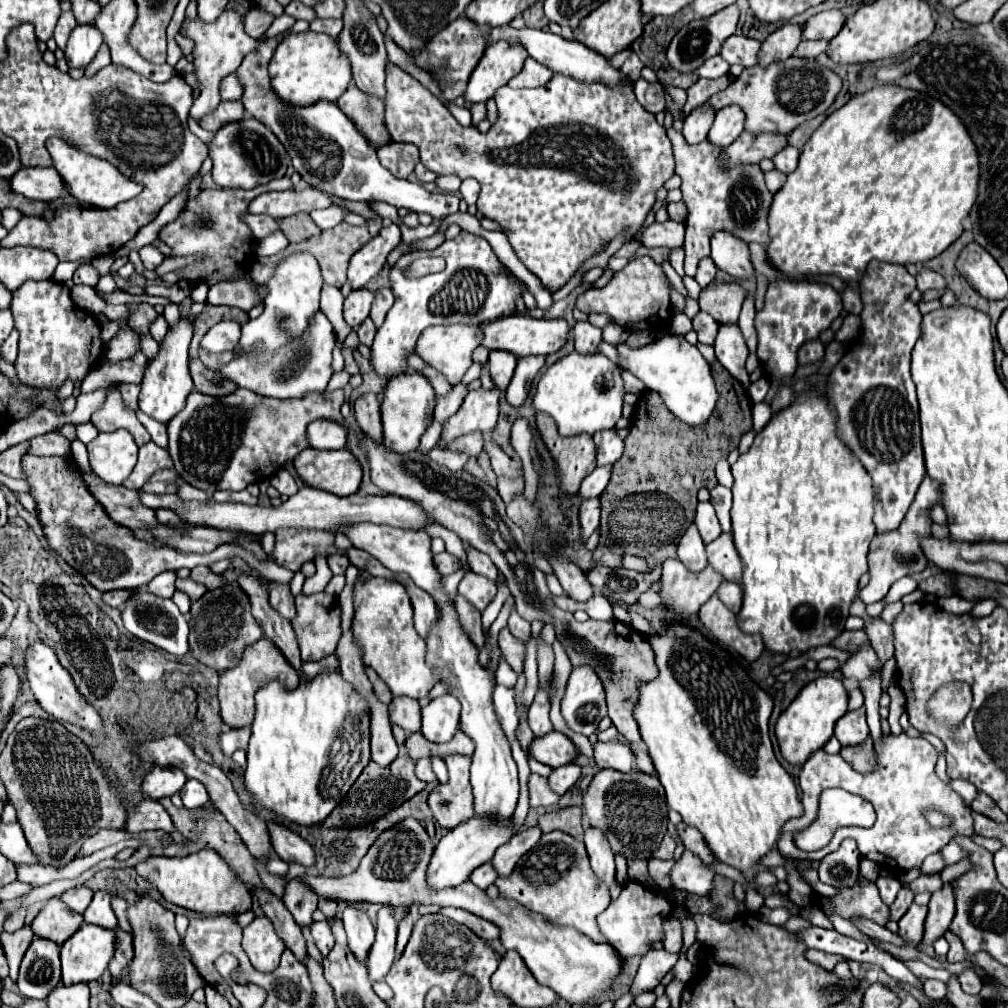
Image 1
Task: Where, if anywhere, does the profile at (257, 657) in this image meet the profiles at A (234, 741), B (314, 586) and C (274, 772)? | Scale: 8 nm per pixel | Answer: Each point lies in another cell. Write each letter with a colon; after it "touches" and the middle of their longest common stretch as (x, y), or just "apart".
A: touches (236, 728)
B: apart
C: touches (263, 686)

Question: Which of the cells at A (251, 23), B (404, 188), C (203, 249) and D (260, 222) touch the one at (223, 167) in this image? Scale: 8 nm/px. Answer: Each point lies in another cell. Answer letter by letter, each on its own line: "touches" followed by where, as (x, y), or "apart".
A: apart
B: touches (272, 132)
C: touches (236, 188)
D: apart

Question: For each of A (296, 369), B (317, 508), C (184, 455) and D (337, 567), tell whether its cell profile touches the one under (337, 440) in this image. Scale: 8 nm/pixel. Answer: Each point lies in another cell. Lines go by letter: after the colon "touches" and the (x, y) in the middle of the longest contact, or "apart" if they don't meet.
A: apart
B: apart
C: touches (315, 420)
D: apart

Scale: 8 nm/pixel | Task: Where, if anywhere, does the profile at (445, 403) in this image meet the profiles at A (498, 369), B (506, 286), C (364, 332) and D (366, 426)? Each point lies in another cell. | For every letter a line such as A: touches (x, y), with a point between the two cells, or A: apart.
A: apart
B: apart
C: apart
D: apart

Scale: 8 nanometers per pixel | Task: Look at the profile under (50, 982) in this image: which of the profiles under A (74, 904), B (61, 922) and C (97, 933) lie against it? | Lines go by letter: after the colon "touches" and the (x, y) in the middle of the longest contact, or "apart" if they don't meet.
A: apart
B: touches (47, 938)
C: touches (60, 964)

